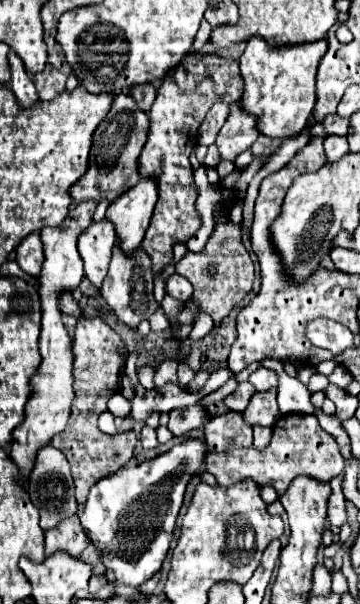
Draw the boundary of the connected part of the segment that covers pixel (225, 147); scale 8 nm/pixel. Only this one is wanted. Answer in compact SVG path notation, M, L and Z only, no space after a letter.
M238 102L230 104L230 114L226 118L226 124L222 126L216 138L220 158L234 162L238 154L242 154L256 142L258 138L258 130L254 130L256 120L258 118L254 114L246 114L246 110L238 106Z

